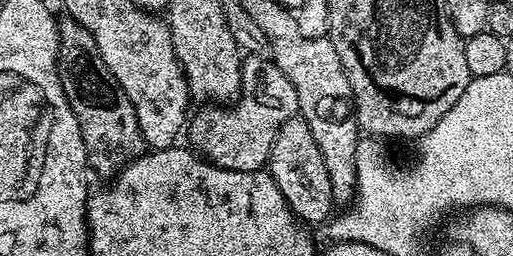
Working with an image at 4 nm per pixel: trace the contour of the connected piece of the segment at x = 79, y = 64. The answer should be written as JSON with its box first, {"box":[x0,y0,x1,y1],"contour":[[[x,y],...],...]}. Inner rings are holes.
{"box":[58,17,147,176],"contour":[[[69,17],[58,24],[58,76],[84,137],[89,170],[93,174],[95,171],[98,175],[117,176],[123,167],[143,155],[147,145],[136,121],[136,109],[128,101],[128,93],[112,77],[108,65],[104,65],[92,33]]]}

